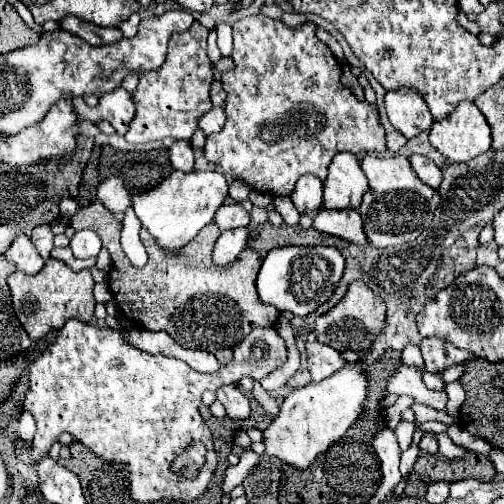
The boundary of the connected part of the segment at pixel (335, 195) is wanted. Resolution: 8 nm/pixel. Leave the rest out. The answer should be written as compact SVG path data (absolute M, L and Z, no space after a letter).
M340 152L330 164L328 178L324 180L324 204L332 210L358 208L362 196L368 192L368 180L360 162L350 152Z

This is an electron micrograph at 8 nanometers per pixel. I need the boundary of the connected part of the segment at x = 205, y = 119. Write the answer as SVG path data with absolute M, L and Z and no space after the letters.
M214 106L206 116L202 116L200 120L200 128L204 130L204 134L214 134L220 132L222 126L226 122L226 114L224 114L224 106Z

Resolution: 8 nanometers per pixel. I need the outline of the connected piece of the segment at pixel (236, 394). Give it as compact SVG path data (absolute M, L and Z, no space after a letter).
M236 386L220 388L216 392L216 398L218 398L218 402L224 404L224 408L228 412L228 418L244 420L244 418L250 416L250 402L248 402L248 398Z

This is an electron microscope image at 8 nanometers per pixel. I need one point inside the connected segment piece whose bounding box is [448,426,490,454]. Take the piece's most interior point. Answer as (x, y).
(460, 437)

